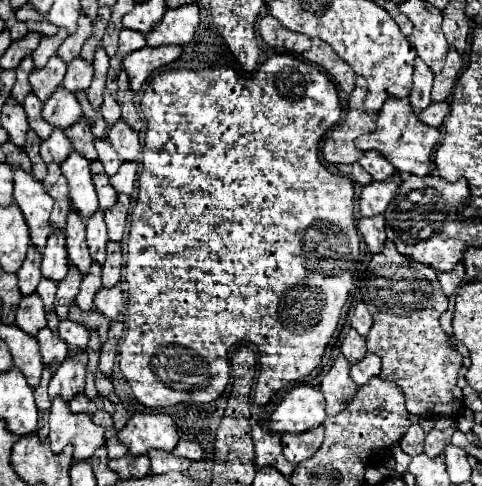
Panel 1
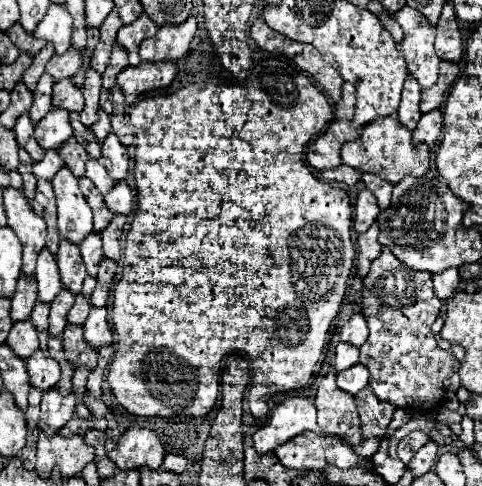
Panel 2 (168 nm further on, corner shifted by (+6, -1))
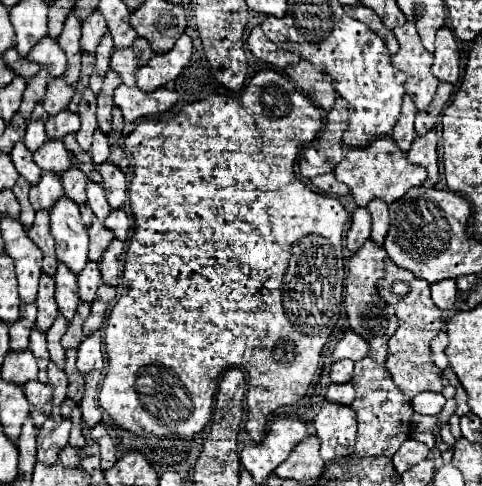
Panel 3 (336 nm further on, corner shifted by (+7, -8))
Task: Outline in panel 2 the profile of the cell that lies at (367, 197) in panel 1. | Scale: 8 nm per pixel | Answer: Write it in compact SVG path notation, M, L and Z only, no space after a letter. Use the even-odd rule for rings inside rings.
M362 189L358 193L358 201L356 201L356 207L354 207L354 229L356 233L364 233L378 217L380 209L374 201L374 195L368 191L368 189Z

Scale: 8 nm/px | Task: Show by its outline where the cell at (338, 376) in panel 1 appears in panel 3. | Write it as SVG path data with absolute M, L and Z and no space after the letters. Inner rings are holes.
M323 400L319 414L313 420L317 438L321 440L321 458L333 460L339 456L349 456L355 448L357 420L351 406L329 404Z

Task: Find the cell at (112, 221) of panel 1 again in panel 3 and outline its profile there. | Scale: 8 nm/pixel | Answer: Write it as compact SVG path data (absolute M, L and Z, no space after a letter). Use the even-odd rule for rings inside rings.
M113 238L109 248L105 250L105 256L99 260L99 270L103 276L103 282L109 286L119 284L119 270L121 270L121 254L125 252L125 242L119 238Z

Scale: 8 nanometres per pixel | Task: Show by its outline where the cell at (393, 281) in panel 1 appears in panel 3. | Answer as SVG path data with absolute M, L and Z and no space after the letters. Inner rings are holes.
M385 260L385 276L377 282L377 292L385 304L389 304L397 318L399 328L389 338L389 356L385 360L385 370L391 374L395 386L403 392L403 396L417 396L419 392L443 390L443 372L435 366L429 350L429 342L441 330L441 310L433 304L429 296L429 284L425 280L417 280L411 272L405 272L393 264L393 260Z

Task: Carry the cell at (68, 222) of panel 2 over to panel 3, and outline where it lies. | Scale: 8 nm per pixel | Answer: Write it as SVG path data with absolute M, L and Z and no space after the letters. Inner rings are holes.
M61 196L53 208L51 208L51 234L55 238L55 250L57 258L71 268L71 272L79 274L87 264L87 232L81 224L81 212L79 206L73 204L73 200L67 200L67 196Z

